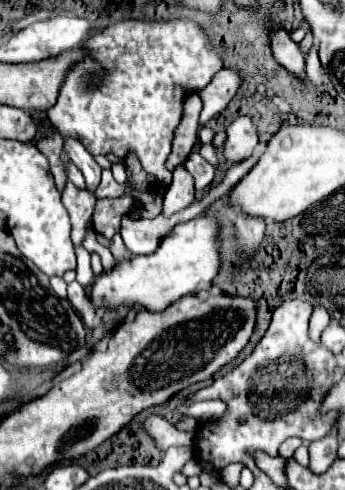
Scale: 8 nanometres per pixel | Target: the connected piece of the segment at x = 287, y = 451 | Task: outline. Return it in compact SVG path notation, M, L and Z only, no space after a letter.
M288 438L288 440L284 440L282 446L280 446L280 456L282 456L284 460L290 460L300 444L302 444L300 438Z

